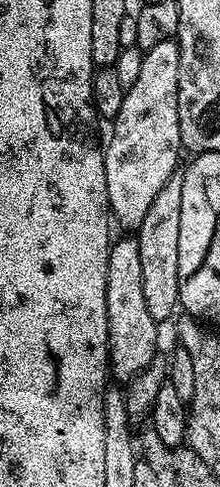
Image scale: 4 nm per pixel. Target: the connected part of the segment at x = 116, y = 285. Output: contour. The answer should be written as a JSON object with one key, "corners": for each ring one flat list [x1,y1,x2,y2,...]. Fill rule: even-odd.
{"corners":[[122,236,110,247,108,280,106,281,106,307,108,308,108,366,122,384,135,378,159,353,159,323,152,320,148,304,144,301,144,279,140,265,140,244,137,237]]}

